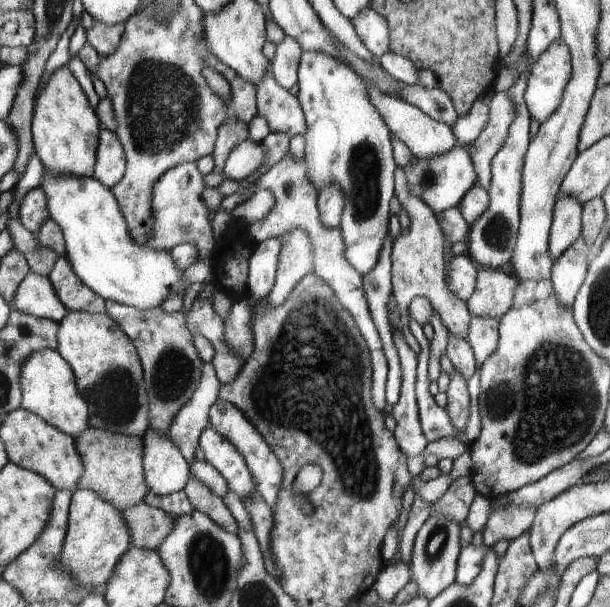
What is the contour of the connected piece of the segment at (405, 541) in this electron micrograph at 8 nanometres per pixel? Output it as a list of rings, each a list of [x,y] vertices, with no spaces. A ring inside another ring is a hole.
[[[416,492],[412,507],[408,513],[408,519],[406,519],[406,525],[404,525],[404,529],[400,531],[400,557],[409,565],[409,568],[411,567],[411,555],[413,554],[415,537],[417,536],[419,529],[423,526],[423,523],[430,516],[430,504]]]

